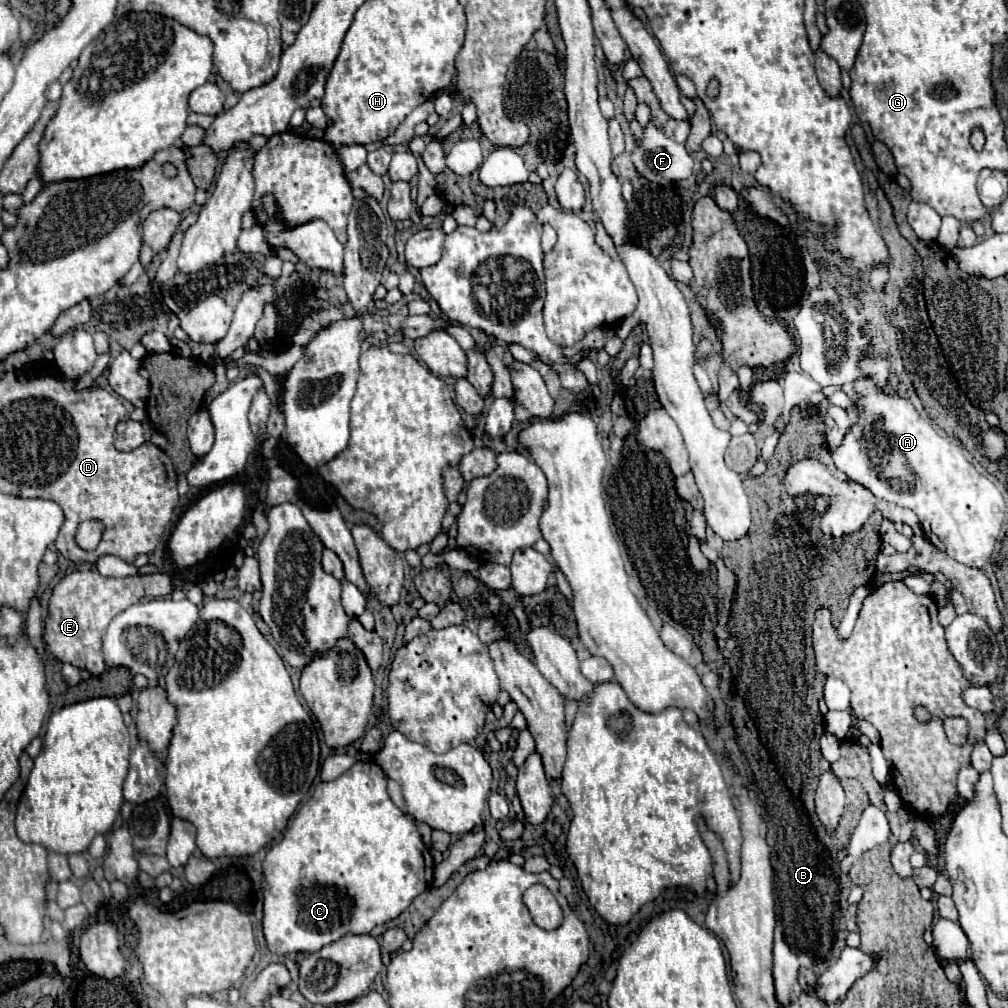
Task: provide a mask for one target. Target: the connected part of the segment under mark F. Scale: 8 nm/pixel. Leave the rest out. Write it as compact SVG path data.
M653 124L643 130L643 140L633 152L633 164L647 182L661 186L687 180L693 174L693 160L685 146L667 138Z

